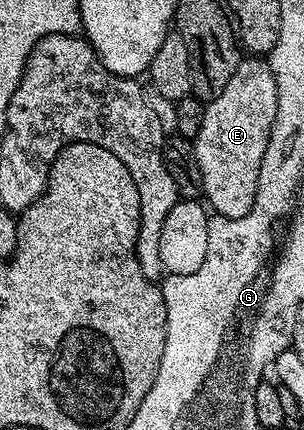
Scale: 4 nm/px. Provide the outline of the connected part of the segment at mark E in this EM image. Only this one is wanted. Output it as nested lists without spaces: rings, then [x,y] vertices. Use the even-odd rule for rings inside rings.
[[[257,55],[246,56],[235,67],[235,75],[231,75],[227,87],[205,105],[203,127],[199,127],[199,135],[191,141],[202,175],[203,197],[216,216],[239,219],[251,211],[259,167],[276,118],[277,88],[268,60]]]

